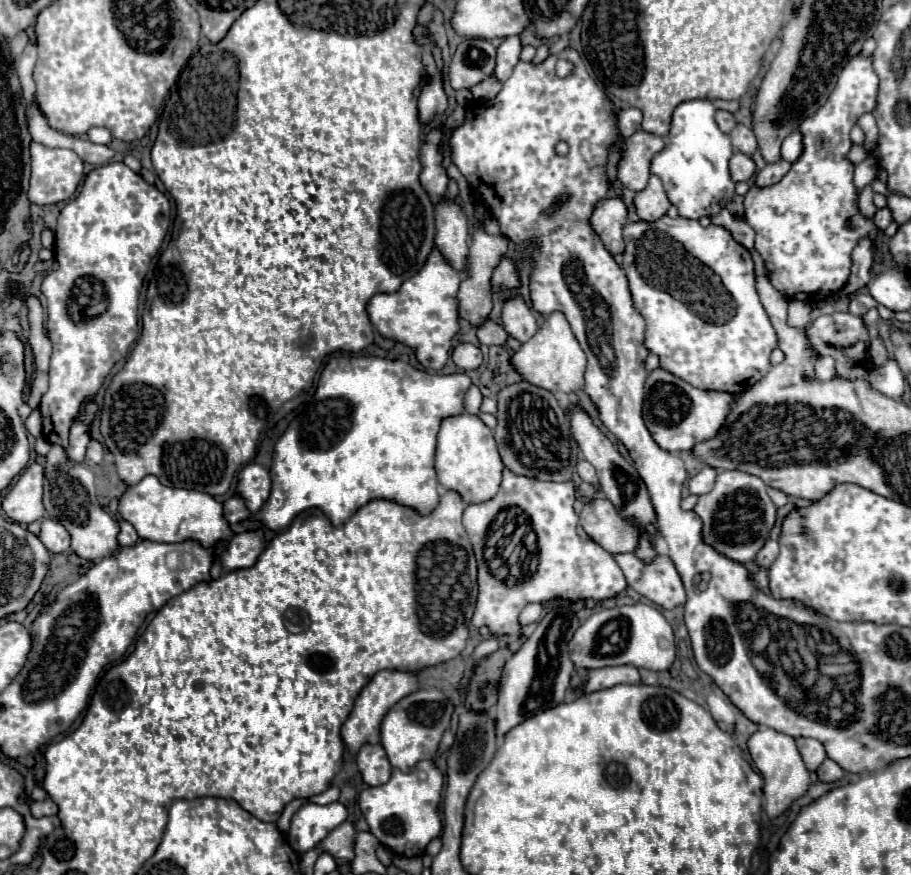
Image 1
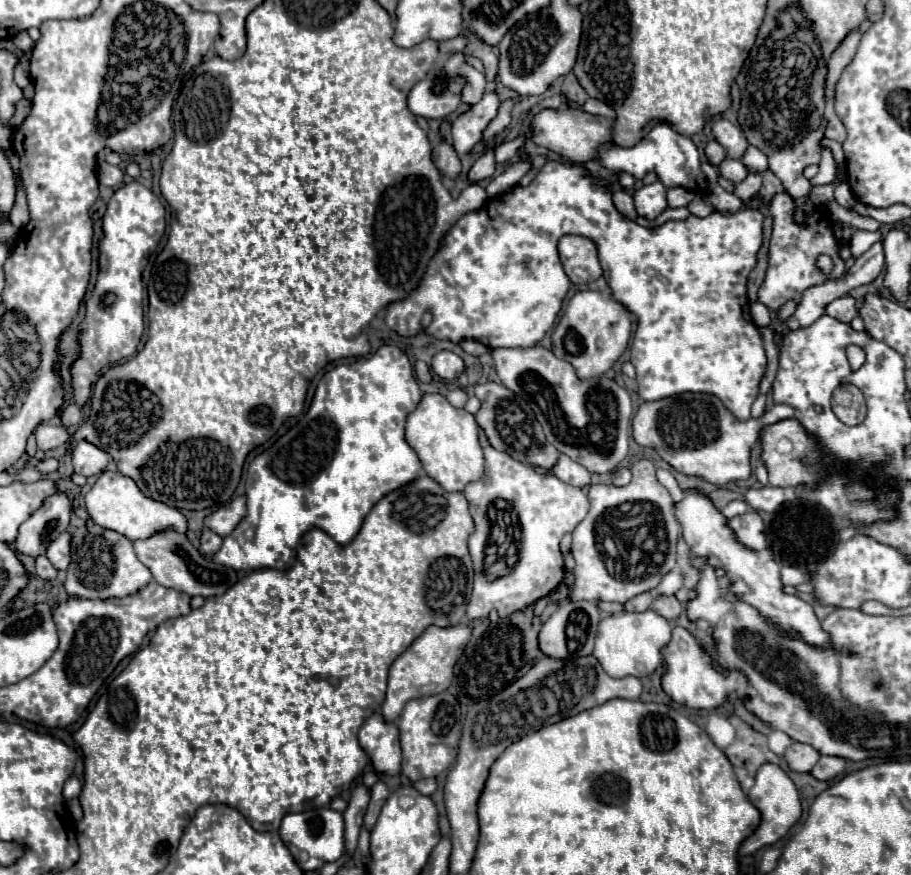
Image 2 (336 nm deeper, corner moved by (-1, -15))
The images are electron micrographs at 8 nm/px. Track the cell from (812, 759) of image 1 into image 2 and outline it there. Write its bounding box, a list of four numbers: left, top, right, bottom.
[785,743,819,773]

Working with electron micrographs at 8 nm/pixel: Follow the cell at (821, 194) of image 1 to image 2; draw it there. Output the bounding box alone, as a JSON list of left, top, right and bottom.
[759,193,843,309]

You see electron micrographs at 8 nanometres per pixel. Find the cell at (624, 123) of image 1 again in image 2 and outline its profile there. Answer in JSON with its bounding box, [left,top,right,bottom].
[583,97,615,119]

